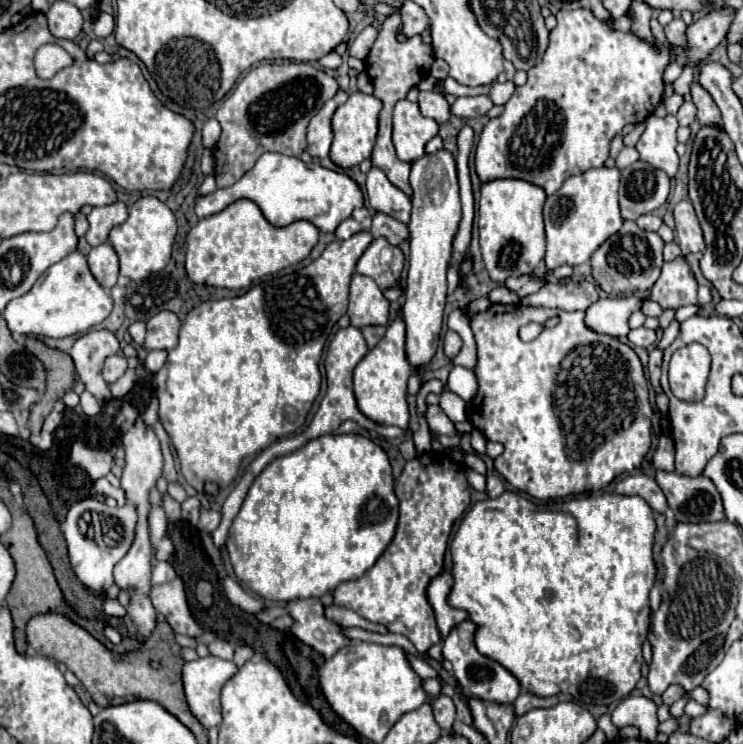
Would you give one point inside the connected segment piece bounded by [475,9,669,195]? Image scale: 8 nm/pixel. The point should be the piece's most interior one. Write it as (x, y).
(592, 81)

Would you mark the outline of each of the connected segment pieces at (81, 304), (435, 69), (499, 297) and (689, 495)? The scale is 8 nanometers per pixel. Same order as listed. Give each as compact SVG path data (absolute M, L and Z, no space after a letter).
M73 251L61 261L53 263L39 277L39 281L33 285L29 293L13 299L3 311L3 317L13 333L63 339L85 333L93 325L99 325L103 319L107 319L111 309L113 309L113 299L91 275L87 259L79 251Z
M436 58L430 69L430 75L438 81L444 81L448 77L449 66L443 60Z
M499 287L499 289L493 289L487 299L491 303L503 303L503 305L517 305L521 299L515 295L515 293L509 293L507 287Z
M657 469L655 481L665 493L677 521L699 523L725 519L721 495L717 493L713 481L709 481L705 475L687 477L675 471L667 473Z

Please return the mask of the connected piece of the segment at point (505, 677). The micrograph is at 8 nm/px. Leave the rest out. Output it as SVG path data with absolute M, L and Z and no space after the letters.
M463 621L459 623L443 641L443 657L449 659L453 663L453 673L455 677L459 679L463 691L469 691L473 697L479 697L483 701L495 701L495 703L503 703L503 705L511 705L519 691L521 691L521 685L519 681L503 667L499 665L497 661L481 655L477 649L475 649L475 643L473 643L473 635L475 635L475 625L471 621Z

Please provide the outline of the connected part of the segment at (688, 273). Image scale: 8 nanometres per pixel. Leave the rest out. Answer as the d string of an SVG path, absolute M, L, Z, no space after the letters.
M681 255L673 261L663 263L661 275L651 287L649 299L659 303L661 309L677 309L683 305L699 305L697 301L697 279L691 265Z

